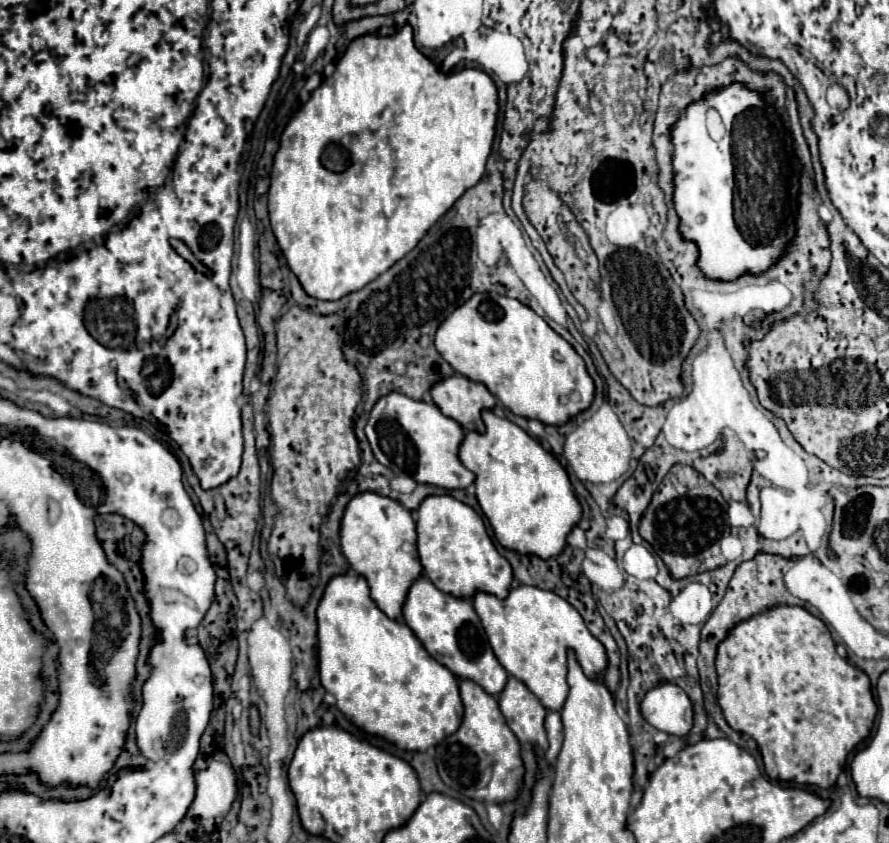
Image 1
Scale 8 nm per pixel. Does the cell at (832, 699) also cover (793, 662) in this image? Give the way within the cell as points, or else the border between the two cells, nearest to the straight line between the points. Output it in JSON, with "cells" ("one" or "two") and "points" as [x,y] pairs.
{"cells":"one","points":[[817,681]]}

